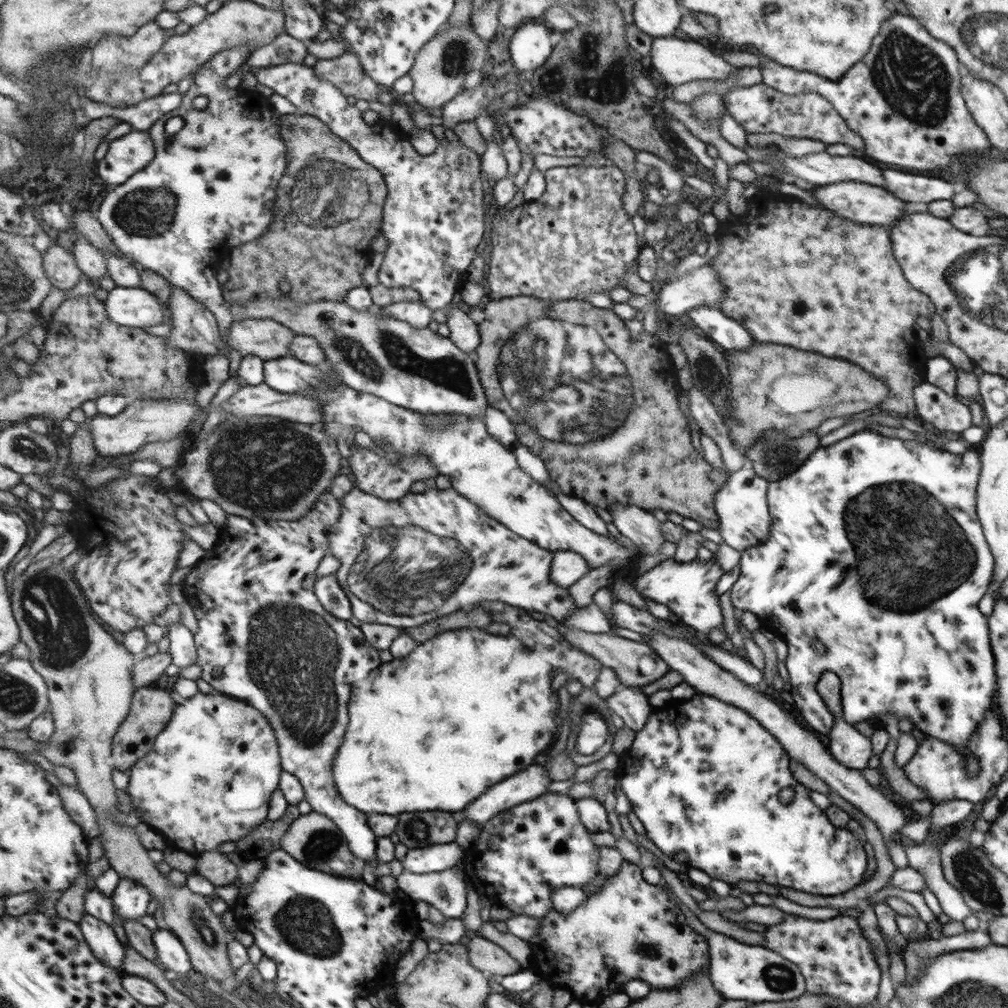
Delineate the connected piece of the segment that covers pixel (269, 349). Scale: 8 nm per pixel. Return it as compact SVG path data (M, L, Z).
M271 318L235 321L231 328L232 348L241 350L246 357L258 355L270 361L290 357L297 332Z

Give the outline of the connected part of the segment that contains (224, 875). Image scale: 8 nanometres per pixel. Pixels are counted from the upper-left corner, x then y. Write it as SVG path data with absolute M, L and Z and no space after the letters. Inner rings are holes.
M216 850L203 853L198 857L198 873L210 880L216 886L226 886L237 883L240 878L239 866L228 853Z

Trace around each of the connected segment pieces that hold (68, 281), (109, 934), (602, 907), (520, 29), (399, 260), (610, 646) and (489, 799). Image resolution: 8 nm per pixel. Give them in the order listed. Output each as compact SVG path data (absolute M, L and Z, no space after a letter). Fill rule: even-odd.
M51 244L45 253L46 272L59 289L72 290L86 275L79 265L80 260L72 250Z
M88 912L81 920L80 926L85 931L88 943L93 947L97 958L101 959L106 966L116 968L118 974L127 977L129 975L126 972L127 946L118 938L114 926Z
M625 860L620 867L620 870L610 877L603 879L602 883L599 883L595 890L590 890L588 892L588 897L586 902L573 910L570 914L562 914L560 911L554 909L550 910L548 916L541 917L540 929L538 929L538 935L536 937L532 936L532 939L527 942L532 950L532 958L530 961L530 966L528 970L536 972L536 974L546 983L550 984L552 987L566 989L572 992L575 999L578 999L580 1004L594 1004L598 1007L598 1004L602 1003L604 998L608 996L613 996L616 992L622 993L624 990L624 984L632 979L643 980L647 982L652 990L680 990L682 985L685 985L686 981L693 981L693 977L697 977L698 974L702 974L704 970L709 970L710 966L710 954L709 945L707 939L704 936L700 936L694 931L686 921L684 914L680 912L680 908L676 906L676 902L672 902L668 898L668 894L664 894L664 888L662 888L662 883L652 886L648 884L644 878L642 878L642 870L634 864L628 864Z
M530 20L513 29L510 36L509 52L516 69L528 74L547 62L553 50L551 32L544 23Z
M290 62L280 66L262 67L258 69L256 76L260 83L289 99L299 109L297 115L316 116L324 123L330 124L330 129L350 142L350 146L354 147L367 163L378 167L388 186L388 196L384 204L385 221L381 226L388 248L382 253L384 260L378 271L379 284L388 288L408 286L417 290L423 302L428 303L434 311L441 310L447 316L445 323L450 331L449 338L453 339L463 351L473 355L474 350L481 344L478 325L468 317L468 312L462 312L462 308L452 306L452 298L456 294L462 274L473 265L476 246L482 242L486 232L484 206L482 206L484 188L480 180L478 154L460 141L447 140L445 143L439 141L436 150L426 156L418 154L408 140L388 142L386 138L382 138L382 130L378 132L370 130L370 126L360 118L358 110L350 106L348 96L341 88L331 80L318 76L315 67L306 66L304 63Z
M563 622L555 629L563 636L565 642L569 642L570 646L578 650L584 651L586 654L597 658L604 667L614 669L622 686L626 687L642 687L662 678L668 671L669 666L665 660L660 658L660 655L646 642L633 641L624 636L616 636L612 633L592 633L578 629L566 627ZM648 656L654 662L654 668L650 670L650 674L644 675L640 671L640 657Z
M542 763L529 765L528 768L513 774L512 778L498 782L476 801L472 801L462 810L463 819L470 819L482 826L498 813L546 794L551 781L549 772Z

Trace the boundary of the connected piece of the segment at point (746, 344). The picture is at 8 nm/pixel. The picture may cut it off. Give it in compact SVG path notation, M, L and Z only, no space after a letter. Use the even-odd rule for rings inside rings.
M697 307L690 310L688 316L708 339L725 352L748 349L758 343L741 323L725 315L720 308Z

